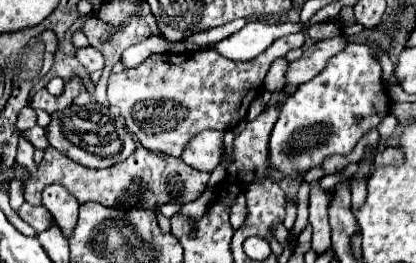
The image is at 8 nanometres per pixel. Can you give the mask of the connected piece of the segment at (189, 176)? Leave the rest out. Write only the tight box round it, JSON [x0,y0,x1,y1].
[25,148,209,206]

